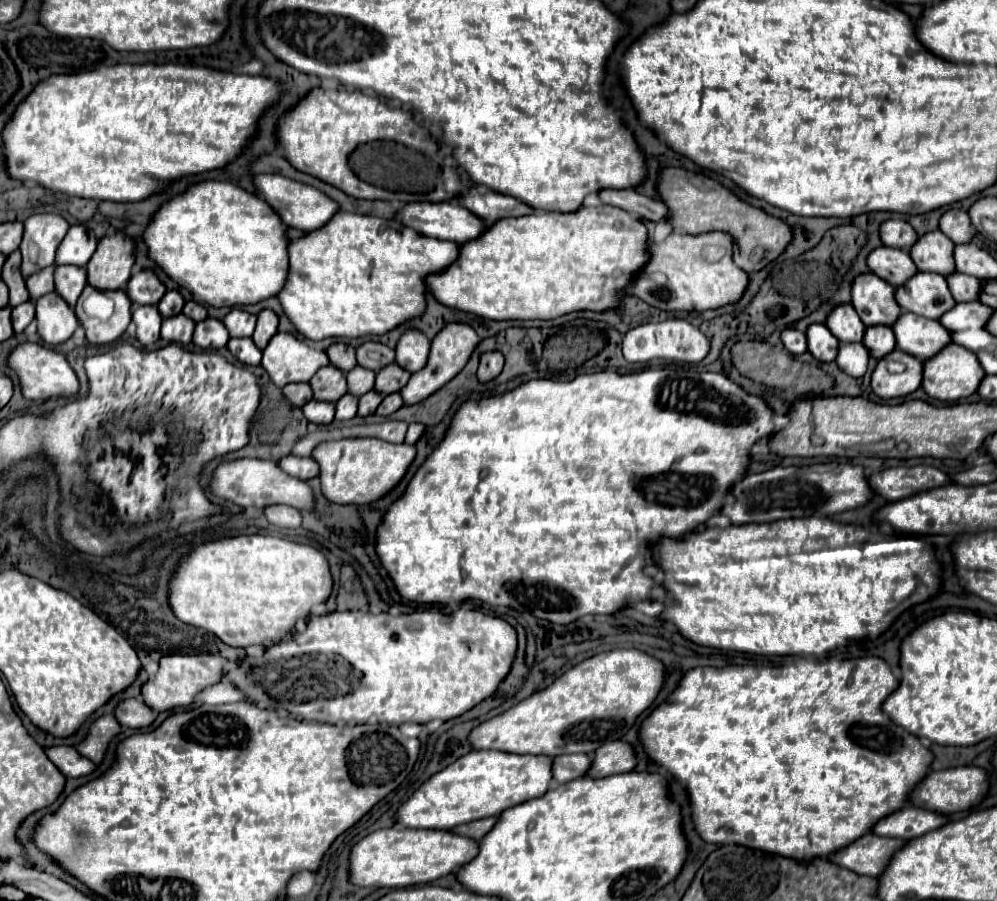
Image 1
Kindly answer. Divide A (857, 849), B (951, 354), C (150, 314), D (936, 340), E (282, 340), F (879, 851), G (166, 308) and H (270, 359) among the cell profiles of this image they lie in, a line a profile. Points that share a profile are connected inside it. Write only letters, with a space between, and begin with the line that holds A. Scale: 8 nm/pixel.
A F
B
C
D
E H
G

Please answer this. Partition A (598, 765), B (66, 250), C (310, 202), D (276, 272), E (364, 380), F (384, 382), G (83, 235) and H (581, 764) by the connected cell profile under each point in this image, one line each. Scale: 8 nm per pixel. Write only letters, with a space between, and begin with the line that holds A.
A
B G
C
D
E
F
H

